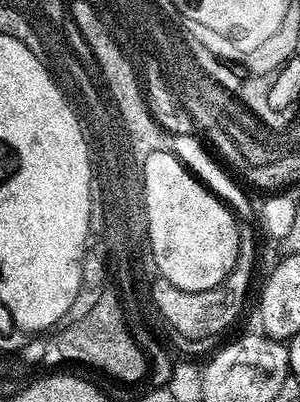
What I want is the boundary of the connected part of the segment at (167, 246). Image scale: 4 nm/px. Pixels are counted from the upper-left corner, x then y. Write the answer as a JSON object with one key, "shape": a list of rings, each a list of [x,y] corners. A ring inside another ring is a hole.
{"shape":[[[171,152],[148,156],[143,188],[157,275],[182,292],[216,287],[236,266],[240,224],[235,213]]]}

